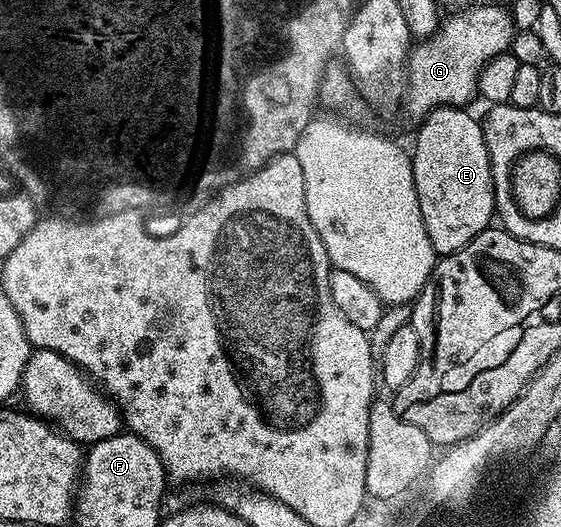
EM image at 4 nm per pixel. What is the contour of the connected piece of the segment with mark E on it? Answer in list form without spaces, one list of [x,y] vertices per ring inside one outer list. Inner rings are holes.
[[[440,106],[424,115],[416,130],[416,143],[410,146],[414,192],[418,192],[418,208],[422,208],[422,224],[426,224],[428,245],[436,249],[437,255],[453,254],[474,236],[493,225],[496,214],[496,193],[492,179],[492,165],[486,148],[483,125],[467,109],[458,106]]]

